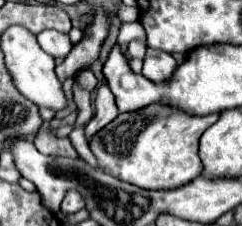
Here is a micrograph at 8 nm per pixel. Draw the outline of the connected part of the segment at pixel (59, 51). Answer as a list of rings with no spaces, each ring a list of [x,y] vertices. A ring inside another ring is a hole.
[[[43,30],[37,34],[39,46],[53,58],[65,58],[71,50],[71,42],[69,36],[63,32],[55,32],[55,30]]]

